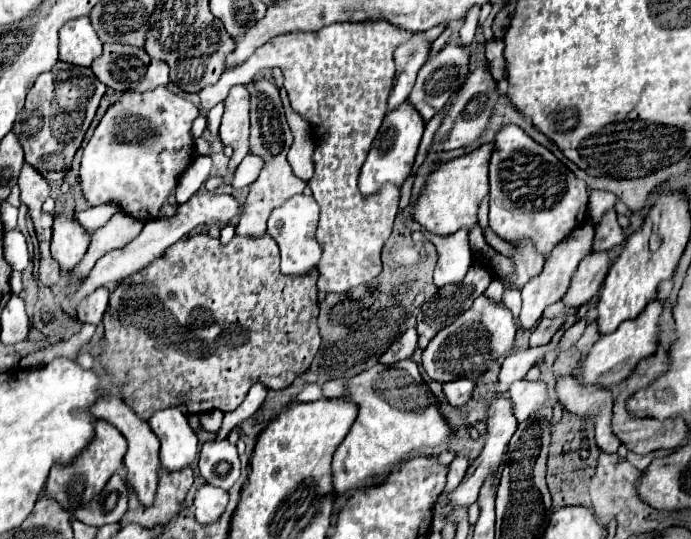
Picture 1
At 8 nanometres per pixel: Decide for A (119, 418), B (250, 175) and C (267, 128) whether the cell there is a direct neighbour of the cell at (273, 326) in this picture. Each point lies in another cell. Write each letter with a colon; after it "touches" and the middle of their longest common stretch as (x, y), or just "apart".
A: touches (132, 409)
B: apart
C: touches (249, 235)

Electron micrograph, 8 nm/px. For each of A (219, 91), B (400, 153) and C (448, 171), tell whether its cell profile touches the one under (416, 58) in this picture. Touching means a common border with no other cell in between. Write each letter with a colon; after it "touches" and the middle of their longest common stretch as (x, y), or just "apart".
A: touches (395, 68)
B: touches (399, 105)
C: apart

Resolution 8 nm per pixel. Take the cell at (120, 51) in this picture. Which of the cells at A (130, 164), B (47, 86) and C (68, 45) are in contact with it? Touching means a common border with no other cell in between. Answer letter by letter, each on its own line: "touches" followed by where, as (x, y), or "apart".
A: touches (146, 91)
B: touches (98, 78)
C: touches (98, 56)

